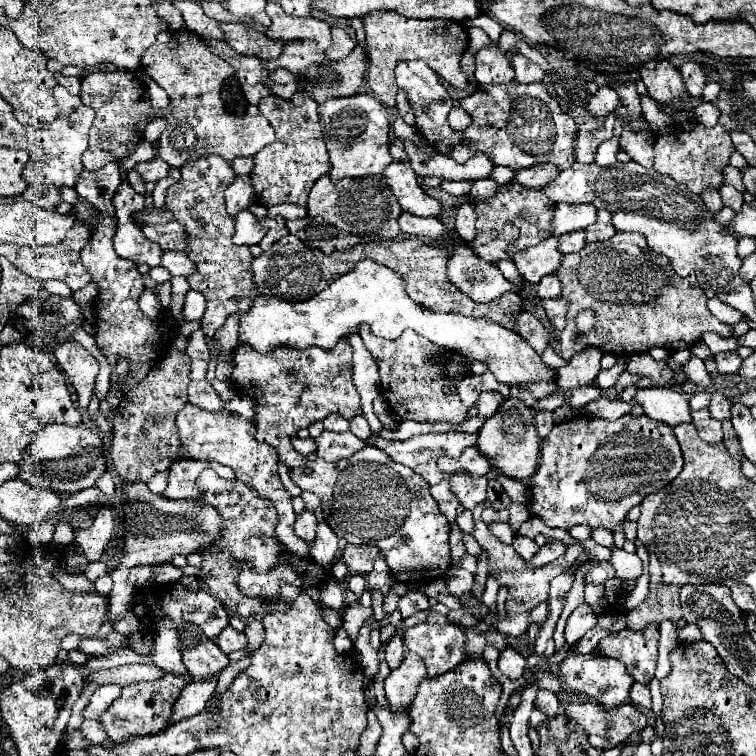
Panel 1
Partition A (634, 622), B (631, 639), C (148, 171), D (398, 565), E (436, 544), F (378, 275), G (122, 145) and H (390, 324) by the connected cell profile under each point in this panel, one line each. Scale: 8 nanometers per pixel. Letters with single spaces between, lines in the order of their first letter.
A
B
C
D E
F H
G

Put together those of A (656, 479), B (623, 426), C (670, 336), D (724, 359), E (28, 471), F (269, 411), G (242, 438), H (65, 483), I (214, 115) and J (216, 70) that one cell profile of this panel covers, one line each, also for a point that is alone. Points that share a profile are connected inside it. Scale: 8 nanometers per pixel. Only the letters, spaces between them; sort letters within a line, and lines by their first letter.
A B
C
D
E H
F
G
I J

